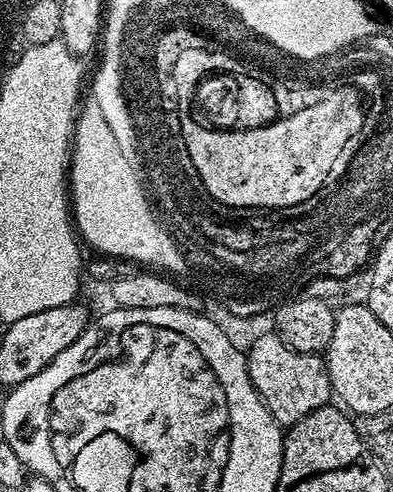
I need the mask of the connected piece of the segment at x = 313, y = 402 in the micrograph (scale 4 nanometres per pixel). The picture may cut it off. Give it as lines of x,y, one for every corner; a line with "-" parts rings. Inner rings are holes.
293,346
278,348
278,352
248,352
246,363
252,384
262,397
268,412
283,428
295,426
308,412
331,401
330,377
325,361
317,354
306,354

